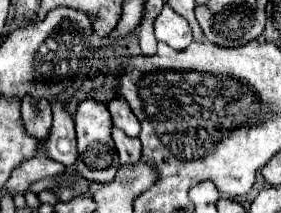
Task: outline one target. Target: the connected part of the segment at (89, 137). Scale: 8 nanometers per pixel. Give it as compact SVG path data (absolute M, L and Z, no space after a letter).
M83 100L77 106L75 130L77 130L79 158L77 158L75 166L77 166L77 172L91 182L105 184L105 182L111 182L117 174L119 156L117 156L117 150L115 150L115 142L111 138L111 128L113 128L113 120L111 120L111 114L109 114L105 104L95 102L95 100Z

